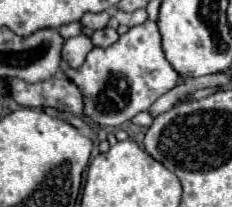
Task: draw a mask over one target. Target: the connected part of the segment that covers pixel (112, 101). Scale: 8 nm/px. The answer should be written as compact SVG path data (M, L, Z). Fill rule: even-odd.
M152 20L130 28L108 48L94 48L86 56L82 68L70 70L66 64L62 64L62 68L84 94L84 114L100 126L120 126L138 112L148 110L150 104L154 104L158 96L170 92L180 78L162 52L162 36L158 24Z

